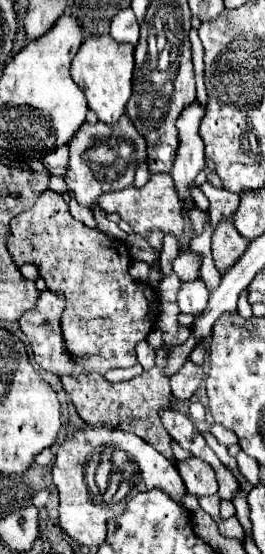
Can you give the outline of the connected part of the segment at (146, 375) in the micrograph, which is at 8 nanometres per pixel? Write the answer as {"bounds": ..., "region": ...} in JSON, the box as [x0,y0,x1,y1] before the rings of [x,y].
{"bounds":[60,348,176,464],"region":[[[158,348],[154,366],[150,370],[144,370],[140,376],[126,380],[126,382],[112,384],[100,374],[62,376],[60,380],[62,380],[62,386],[68,394],[68,398],[74,402],[80,418],[88,426],[110,426],[110,428],[134,432],[140,438],[144,438],[148,444],[152,444],[158,452],[162,452],[168,460],[172,460],[172,464],[176,464],[176,458],[172,454],[172,438],[166,432],[166,428],[162,426],[160,416],[158,416],[160,408],[168,406],[168,396],[170,396],[170,382],[168,382],[168,376],[164,374],[166,362],[168,362],[168,352]]]}

